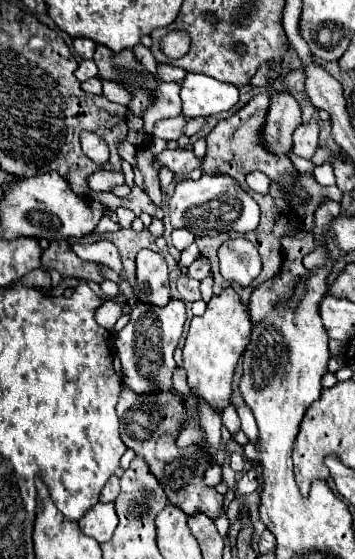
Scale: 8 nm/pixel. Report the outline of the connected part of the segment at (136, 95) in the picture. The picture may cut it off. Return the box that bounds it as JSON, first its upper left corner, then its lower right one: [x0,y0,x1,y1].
[94,44,158,116]

